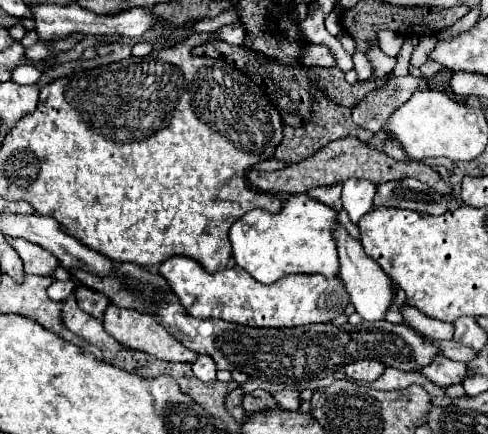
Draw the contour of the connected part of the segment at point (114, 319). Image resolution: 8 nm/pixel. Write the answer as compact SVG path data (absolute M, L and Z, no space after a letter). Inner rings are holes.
M109 305L105 311L105 317L103 317L103 323L105 323L105 331L129 349L147 351L149 355L155 355L159 359L181 361L181 363L193 363L197 357L195 351L187 349L183 343L179 343L175 337L171 337L167 333L167 329L163 329L163 325L159 325L151 315L143 315L143 313L137 313L133 309L121 309L121 307Z

